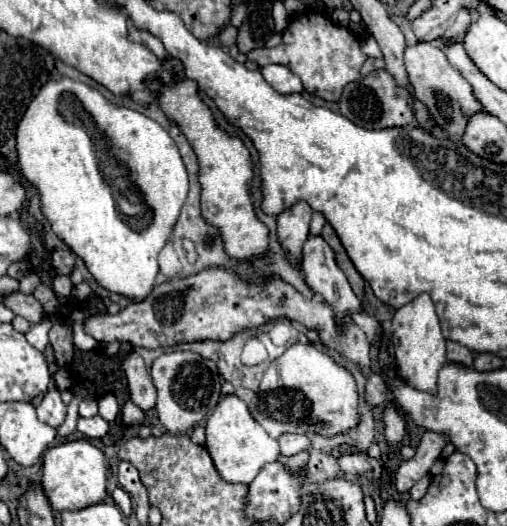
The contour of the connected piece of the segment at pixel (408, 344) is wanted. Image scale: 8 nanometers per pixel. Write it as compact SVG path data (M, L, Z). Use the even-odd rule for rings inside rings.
M420 293L414 301L396 309L392 319L392 331L398 375L420 391L436 393L438 371L446 363L446 339L440 331L440 321L434 311L432 299L426 293Z

